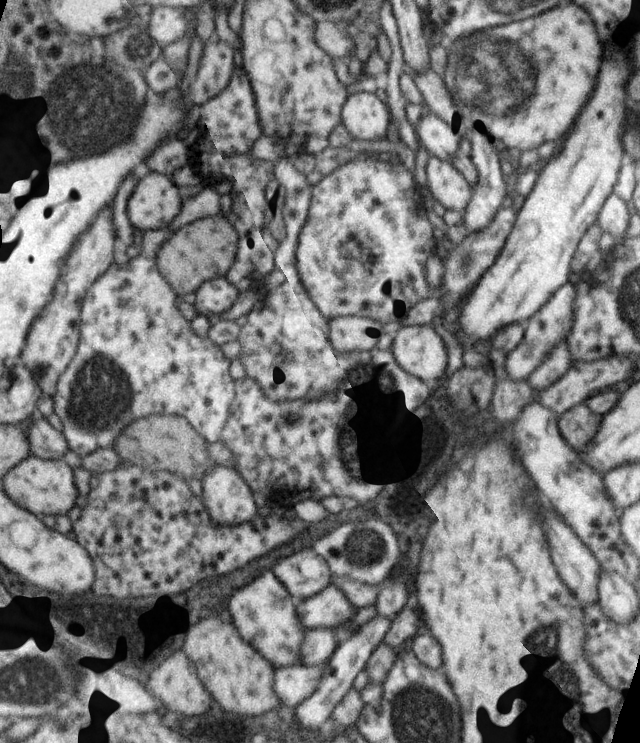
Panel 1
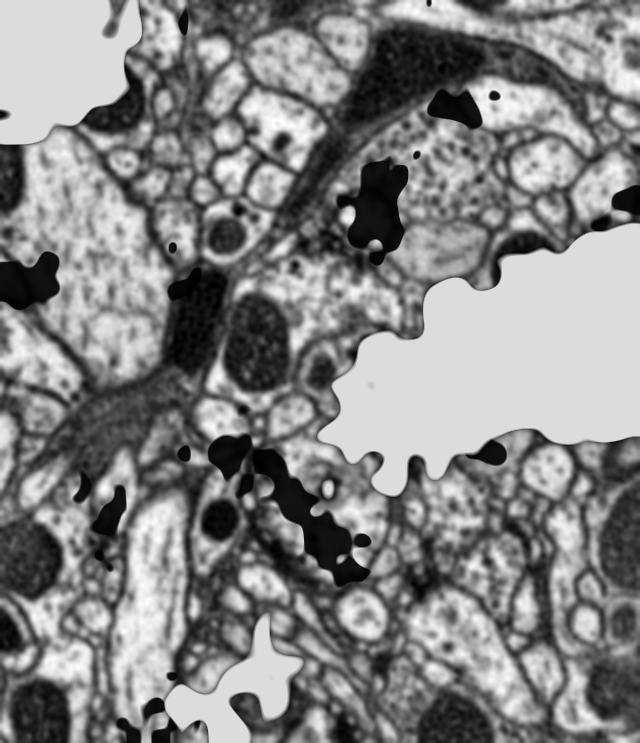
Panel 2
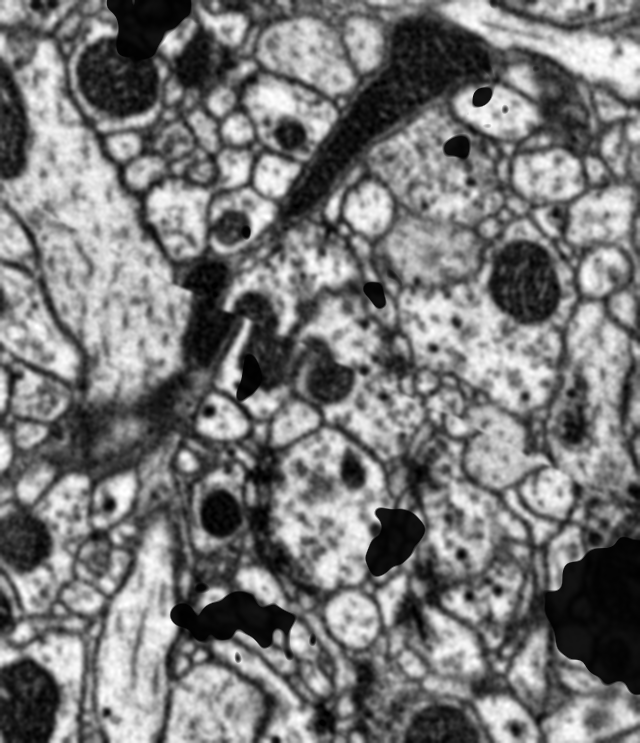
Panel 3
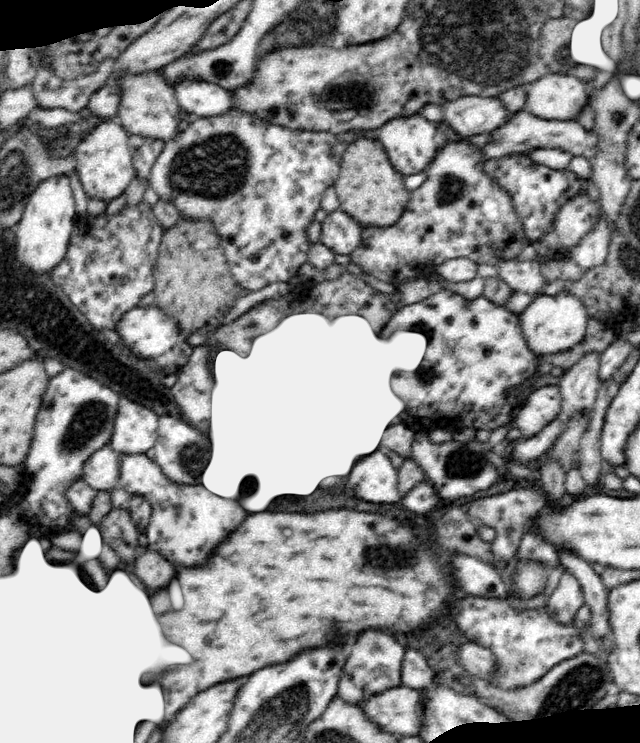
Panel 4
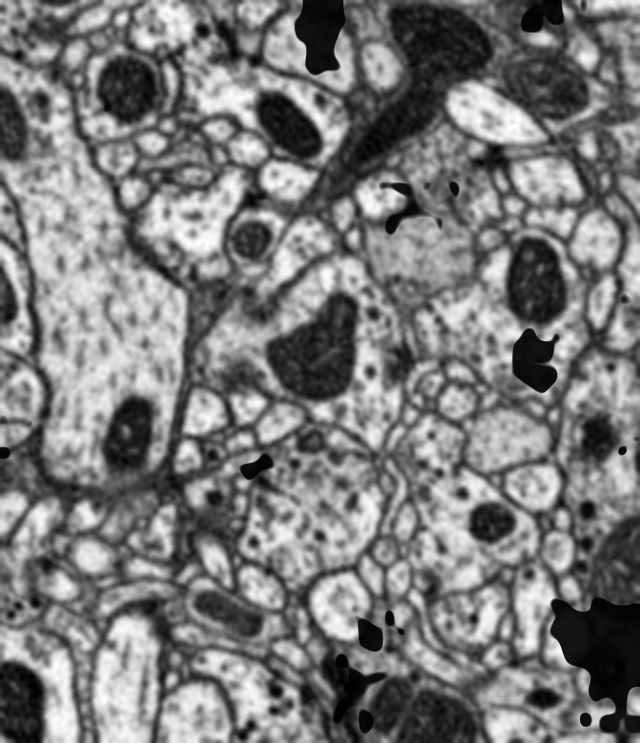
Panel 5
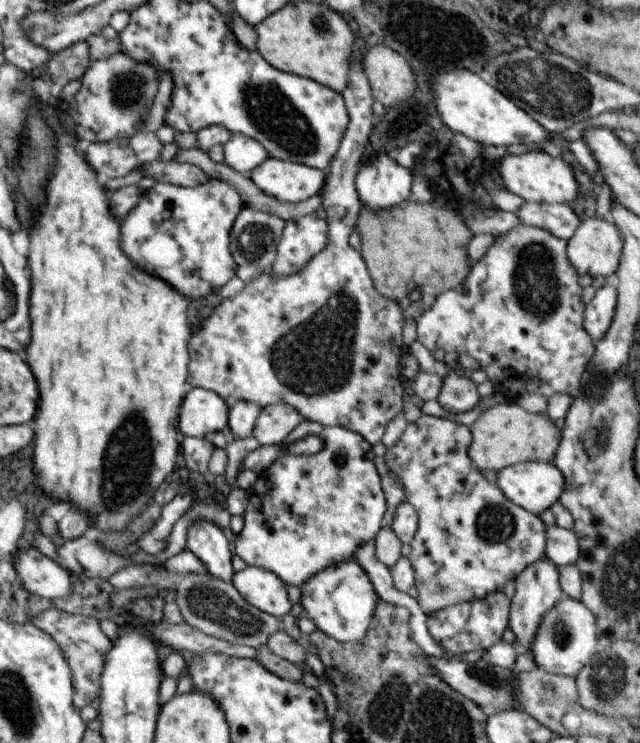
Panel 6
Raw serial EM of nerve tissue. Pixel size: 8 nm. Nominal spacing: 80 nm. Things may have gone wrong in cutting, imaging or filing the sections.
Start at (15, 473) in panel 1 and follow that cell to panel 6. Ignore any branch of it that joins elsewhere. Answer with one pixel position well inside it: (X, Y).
(534, 177)

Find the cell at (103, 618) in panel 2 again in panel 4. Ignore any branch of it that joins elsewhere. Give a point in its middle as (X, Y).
(567, 597)

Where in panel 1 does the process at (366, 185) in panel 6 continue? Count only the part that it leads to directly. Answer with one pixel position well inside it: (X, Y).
(225, 496)

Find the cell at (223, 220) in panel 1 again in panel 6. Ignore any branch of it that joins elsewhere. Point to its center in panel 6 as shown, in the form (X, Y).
(508, 434)

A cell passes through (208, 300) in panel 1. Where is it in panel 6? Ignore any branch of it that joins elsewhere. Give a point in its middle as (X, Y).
(458, 395)

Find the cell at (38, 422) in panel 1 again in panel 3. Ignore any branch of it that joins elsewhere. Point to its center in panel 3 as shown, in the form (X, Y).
(551, 218)

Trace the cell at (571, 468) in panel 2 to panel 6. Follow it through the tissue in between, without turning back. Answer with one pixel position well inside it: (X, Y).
(537, 487)

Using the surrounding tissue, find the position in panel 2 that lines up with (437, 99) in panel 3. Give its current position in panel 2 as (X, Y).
(426, 96)

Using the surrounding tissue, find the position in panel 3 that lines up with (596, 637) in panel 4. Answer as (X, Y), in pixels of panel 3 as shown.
(34, 621)

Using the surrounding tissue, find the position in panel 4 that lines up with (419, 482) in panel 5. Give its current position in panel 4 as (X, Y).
(418, 260)

